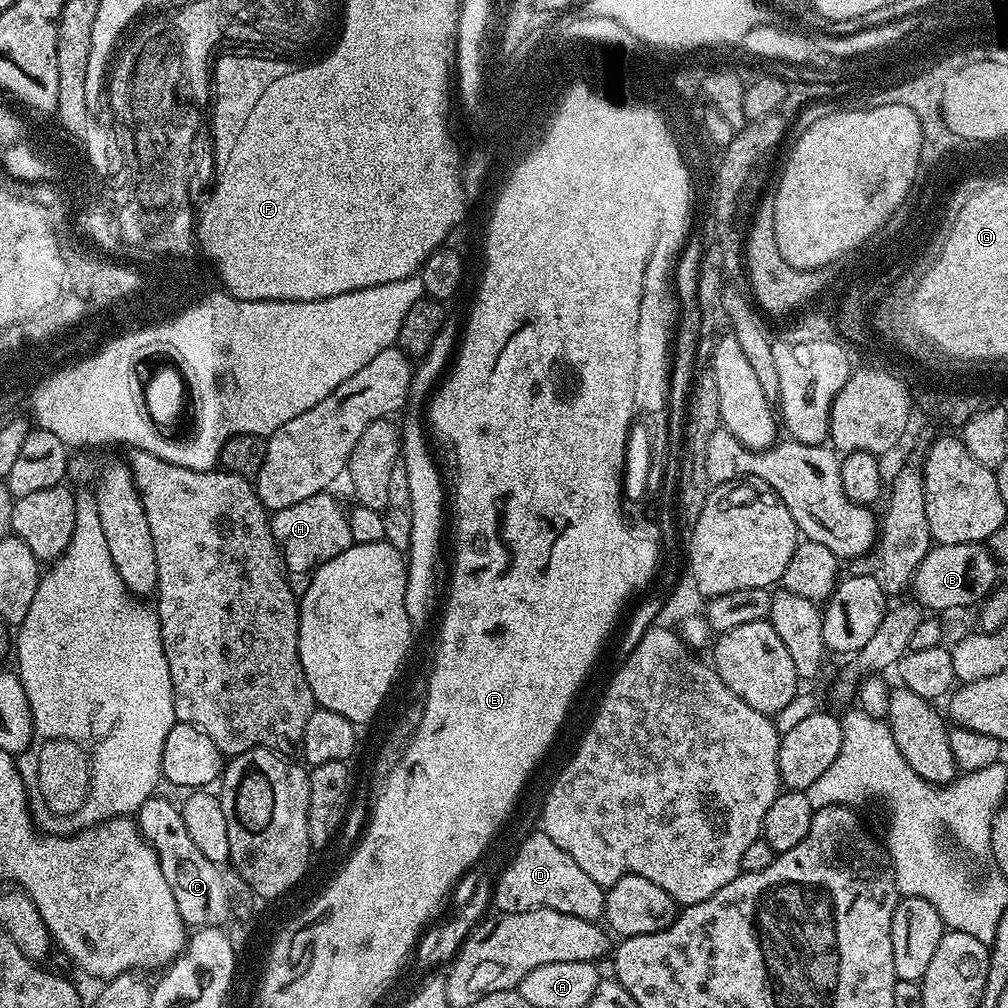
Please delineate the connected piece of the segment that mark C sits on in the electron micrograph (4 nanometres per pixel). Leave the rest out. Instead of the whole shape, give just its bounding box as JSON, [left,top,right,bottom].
[135,794,230,928]

